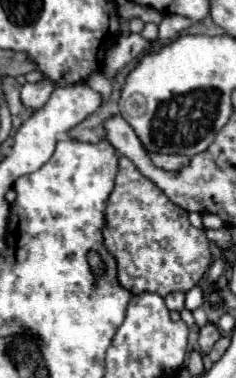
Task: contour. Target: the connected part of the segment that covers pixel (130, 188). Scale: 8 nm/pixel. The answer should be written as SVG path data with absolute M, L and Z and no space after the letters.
M120 156L116 186L108 198L104 246L118 262L118 282L132 294L188 292L210 266L204 230L194 228L188 222L188 212L176 206L126 156Z

